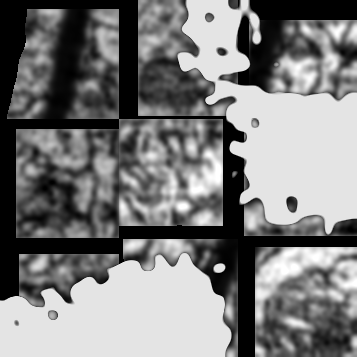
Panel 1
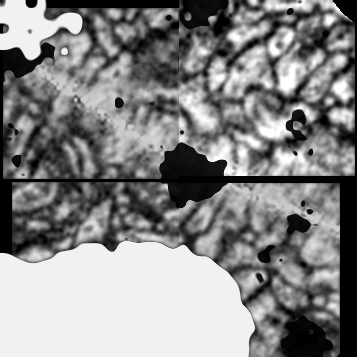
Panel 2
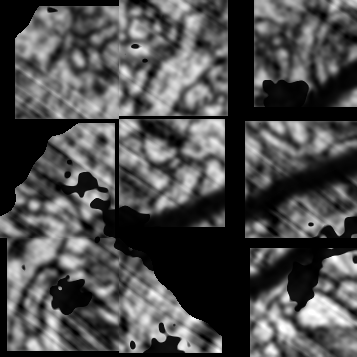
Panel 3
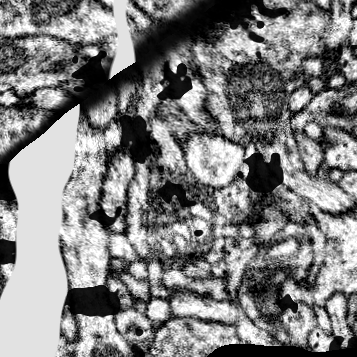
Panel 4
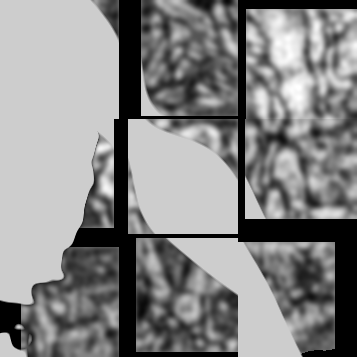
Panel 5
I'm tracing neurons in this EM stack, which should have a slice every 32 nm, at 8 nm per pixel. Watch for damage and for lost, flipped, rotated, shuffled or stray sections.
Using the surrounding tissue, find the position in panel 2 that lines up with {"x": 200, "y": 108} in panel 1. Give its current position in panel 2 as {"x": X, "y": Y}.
{"x": 130, "y": 57}

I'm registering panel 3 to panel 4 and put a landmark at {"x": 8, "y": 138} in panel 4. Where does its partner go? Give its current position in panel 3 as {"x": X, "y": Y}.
{"x": 57, "y": 104}

